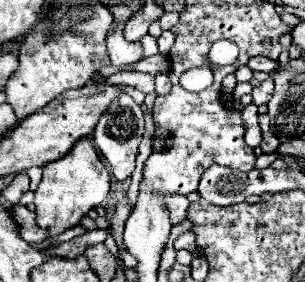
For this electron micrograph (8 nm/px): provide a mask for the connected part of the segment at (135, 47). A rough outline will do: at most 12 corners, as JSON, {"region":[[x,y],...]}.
{"region":[[124,24],[108,30],[108,56],[114,66],[144,58],[140,42],[126,42]]}

